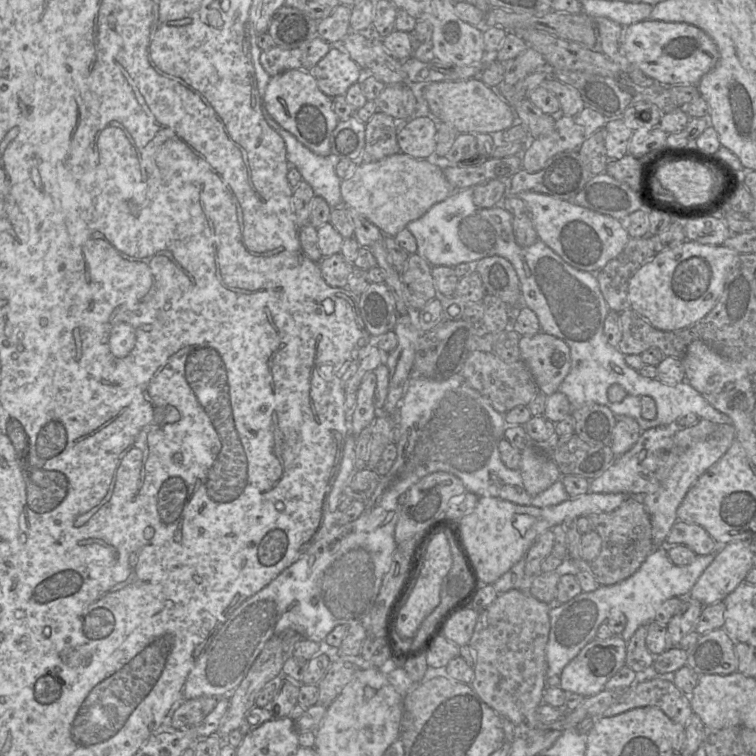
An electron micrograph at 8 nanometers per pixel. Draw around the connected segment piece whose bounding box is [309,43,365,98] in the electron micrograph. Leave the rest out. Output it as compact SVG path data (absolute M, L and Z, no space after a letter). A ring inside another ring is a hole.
M341 43L333 44L309 72L320 90L330 98L345 95L348 88L360 82L365 75L364 70L341 47Z

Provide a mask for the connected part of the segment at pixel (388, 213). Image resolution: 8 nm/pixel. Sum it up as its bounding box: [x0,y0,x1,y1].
[340,152,455,237]

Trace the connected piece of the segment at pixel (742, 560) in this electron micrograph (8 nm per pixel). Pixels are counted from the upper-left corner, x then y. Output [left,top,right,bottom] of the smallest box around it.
[689,540,754,606]

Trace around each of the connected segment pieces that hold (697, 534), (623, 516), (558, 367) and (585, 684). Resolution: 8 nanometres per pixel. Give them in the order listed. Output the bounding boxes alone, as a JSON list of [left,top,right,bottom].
[[665,520,716,555],[587,495,654,586],[519,331,570,396],[560,635,627,697]]

